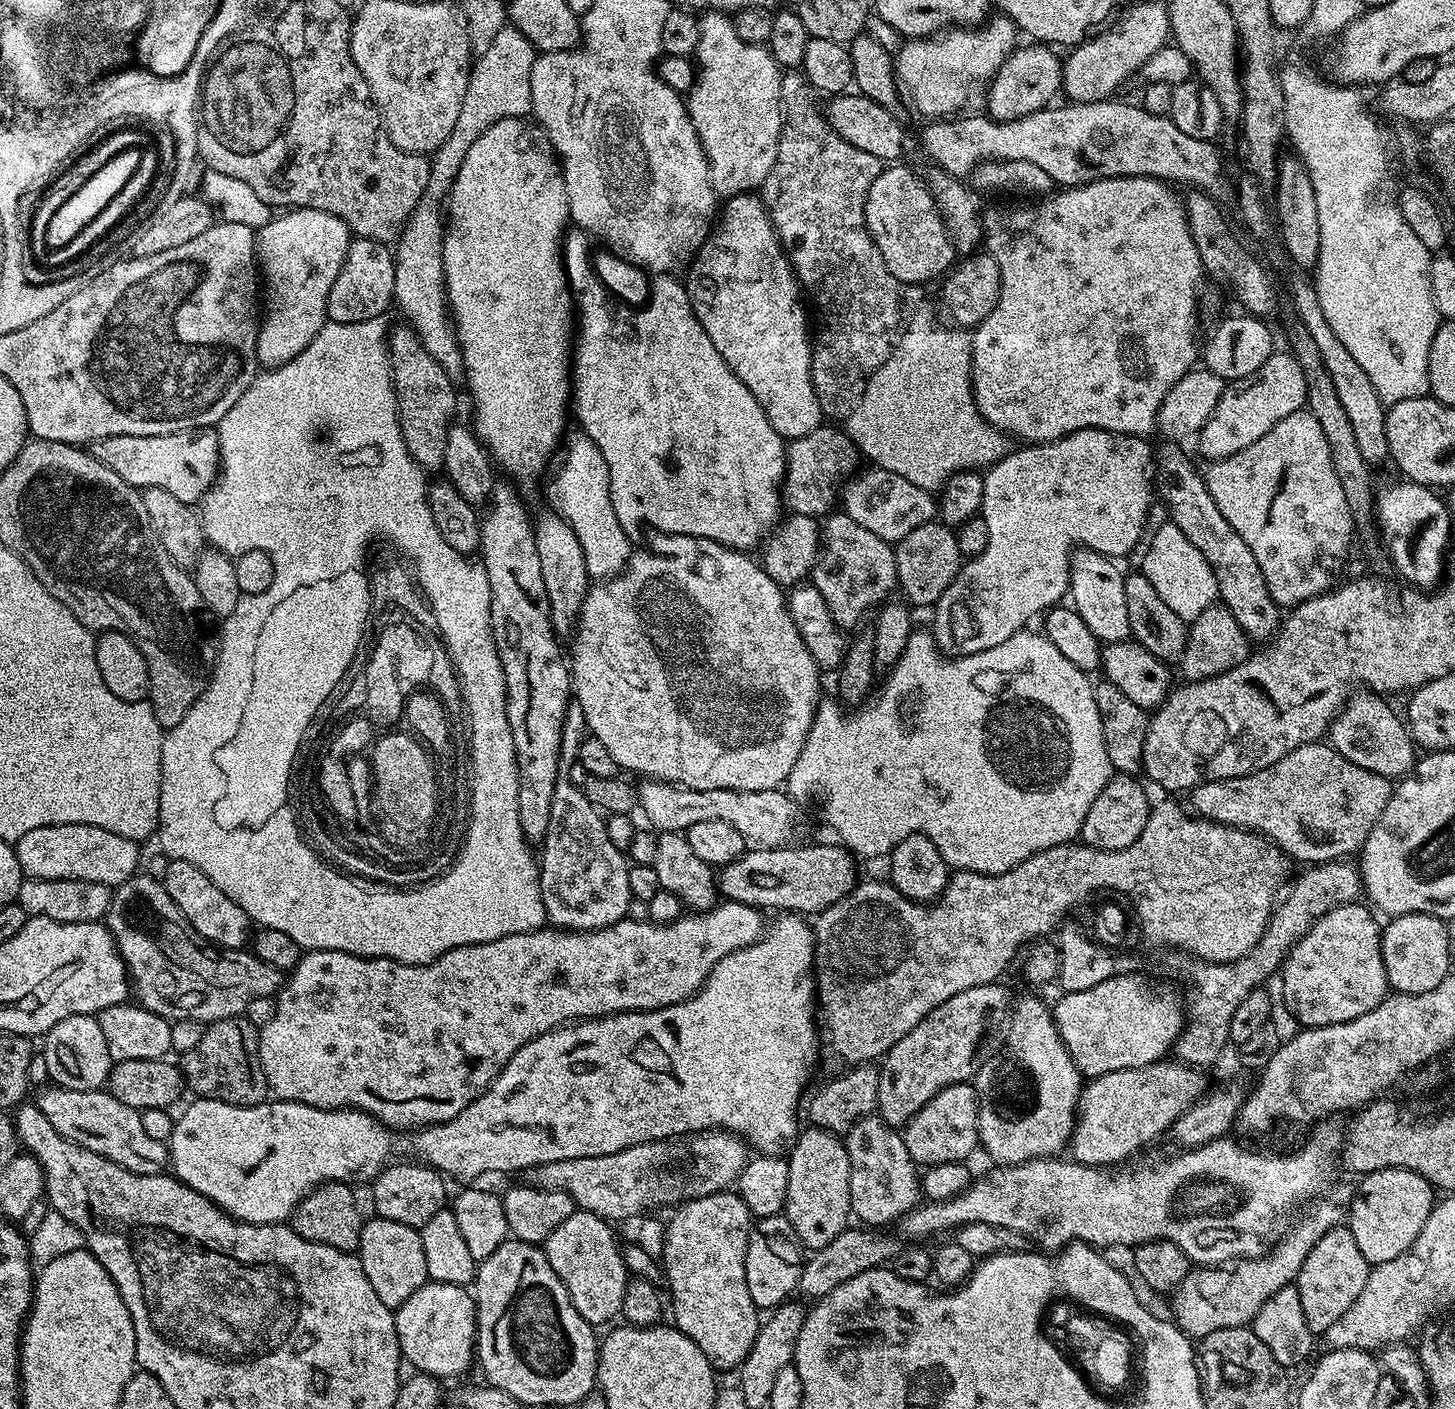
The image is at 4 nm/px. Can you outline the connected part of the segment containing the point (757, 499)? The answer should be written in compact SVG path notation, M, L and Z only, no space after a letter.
M572 230L564 237L562 255L564 270L568 273L568 286L572 289L574 308L578 313L578 335L574 340L574 416L580 419L579 427L592 439L594 446L602 450L602 458L606 458L608 477L610 478L610 502L614 506L614 514L618 514L618 522L628 537L635 537L636 527L640 523L649 524L660 532L669 532L672 536L697 536L697 541L713 540L724 548L735 548L747 553L748 548L759 549L768 533L782 519L782 485L784 483L784 458L786 440L770 426L770 418L762 410L758 398L746 390L746 386L726 366L722 354L718 354L714 342L710 342L710 334L698 322L688 297L687 287L680 284L675 275L656 274L651 277L651 295L643 306L632 307L620 299L616 299L608 291L596 273L593 257L588 254L590 237L583 230Z

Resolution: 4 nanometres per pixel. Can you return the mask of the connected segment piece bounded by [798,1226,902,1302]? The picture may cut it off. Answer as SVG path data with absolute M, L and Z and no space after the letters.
M849 1226L845 1228L834 1242L826 1242L826 1246L815 1249L812 1256L803 1261L800 1270L799 1295L809 1296L809 1301L815 1302L821 1296L830 1294L834 1286L842 1286L842 1282L850 1282L854 1274L862 1274L871 1268L883 1268L891 1265L892 1259L900 1252L901 1241L895 1235L887 1236L887 1231L873 1230L868 1226Z

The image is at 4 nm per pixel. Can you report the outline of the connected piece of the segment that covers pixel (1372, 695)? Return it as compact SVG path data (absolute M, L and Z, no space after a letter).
M1367 690L1357 691L1348 697L1347 705L1341 708L1336 719L1332 721L1326 736L1332 747L1338 750L1354 766L1362 766L1376 774L1382 774L1389 778L1403 778L1413 771L1418 759L1418 748L1414 743L1403 719L1396 717L1396 712L1387 704L1383 695Z

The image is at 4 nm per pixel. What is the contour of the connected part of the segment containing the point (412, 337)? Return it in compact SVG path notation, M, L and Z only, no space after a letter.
M401 324L389 333L389 360L396 413L406 450L425 470L443 469L446 458L446 434L456 412L456 384L442 366L427 354L412 328Z

